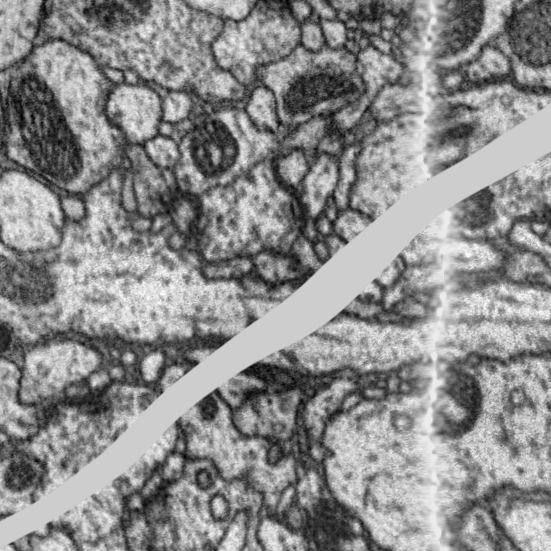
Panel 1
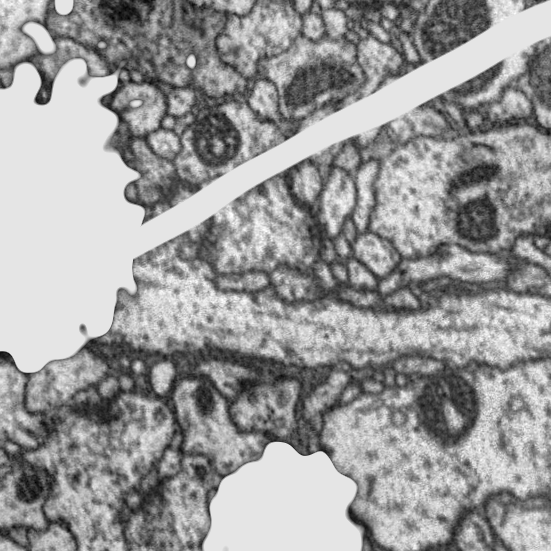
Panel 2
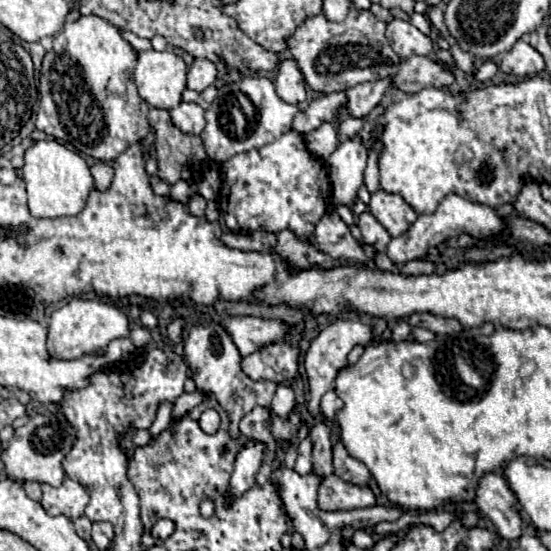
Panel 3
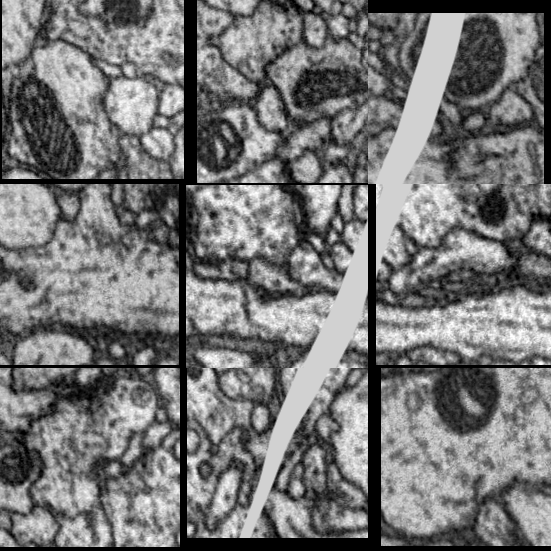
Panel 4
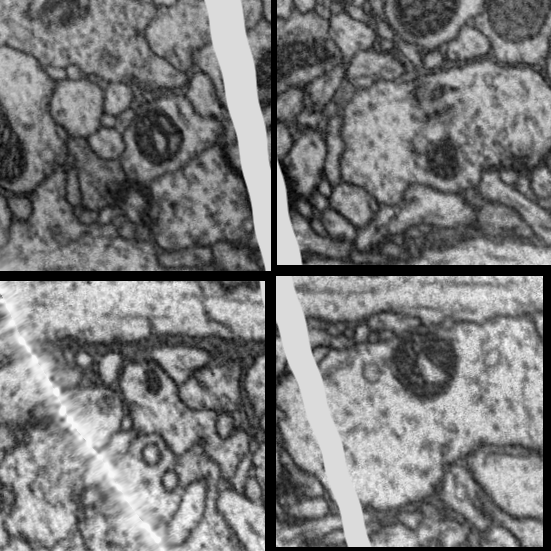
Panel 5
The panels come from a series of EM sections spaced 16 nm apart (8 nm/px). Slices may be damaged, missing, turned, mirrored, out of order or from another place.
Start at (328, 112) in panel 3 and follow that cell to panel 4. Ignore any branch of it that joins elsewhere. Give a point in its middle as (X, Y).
(310, 137)

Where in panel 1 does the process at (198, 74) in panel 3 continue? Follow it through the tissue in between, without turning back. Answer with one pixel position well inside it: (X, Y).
(177, 105)

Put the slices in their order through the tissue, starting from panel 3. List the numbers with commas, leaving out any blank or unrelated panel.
3, 4, 5, 1, 2

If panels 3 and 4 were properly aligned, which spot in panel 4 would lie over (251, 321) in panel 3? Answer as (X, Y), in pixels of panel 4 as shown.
(225, 352)

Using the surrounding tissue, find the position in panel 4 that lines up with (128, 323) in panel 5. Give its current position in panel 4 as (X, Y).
(164, 318)

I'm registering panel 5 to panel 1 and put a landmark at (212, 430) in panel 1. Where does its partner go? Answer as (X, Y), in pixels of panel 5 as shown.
(158, 406)

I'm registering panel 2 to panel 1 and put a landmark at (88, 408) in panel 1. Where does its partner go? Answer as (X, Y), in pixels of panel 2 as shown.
(99, 419)

